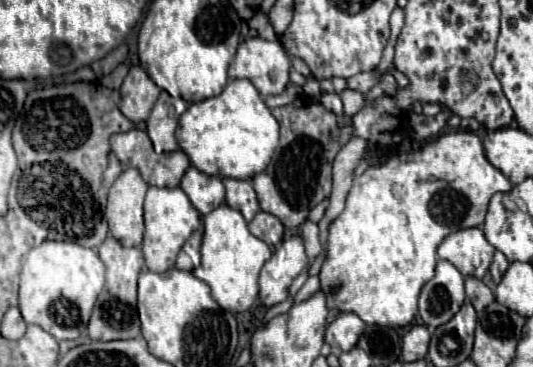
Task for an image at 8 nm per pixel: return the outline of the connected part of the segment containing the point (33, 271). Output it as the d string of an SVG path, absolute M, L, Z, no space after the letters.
M44 241L22 261L20 313L26 323L40 325L58 341L78 339L88 325L98 293L104 289L104 265L94 249L72 241Z

